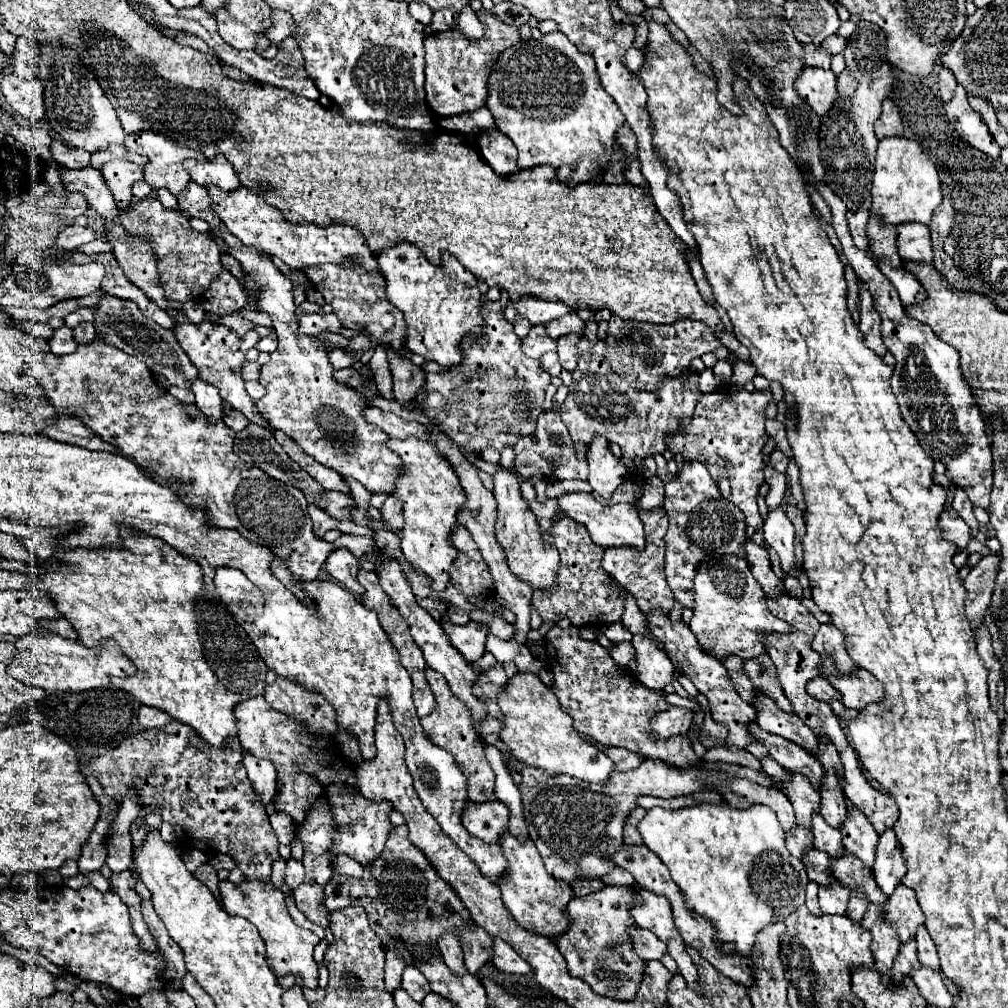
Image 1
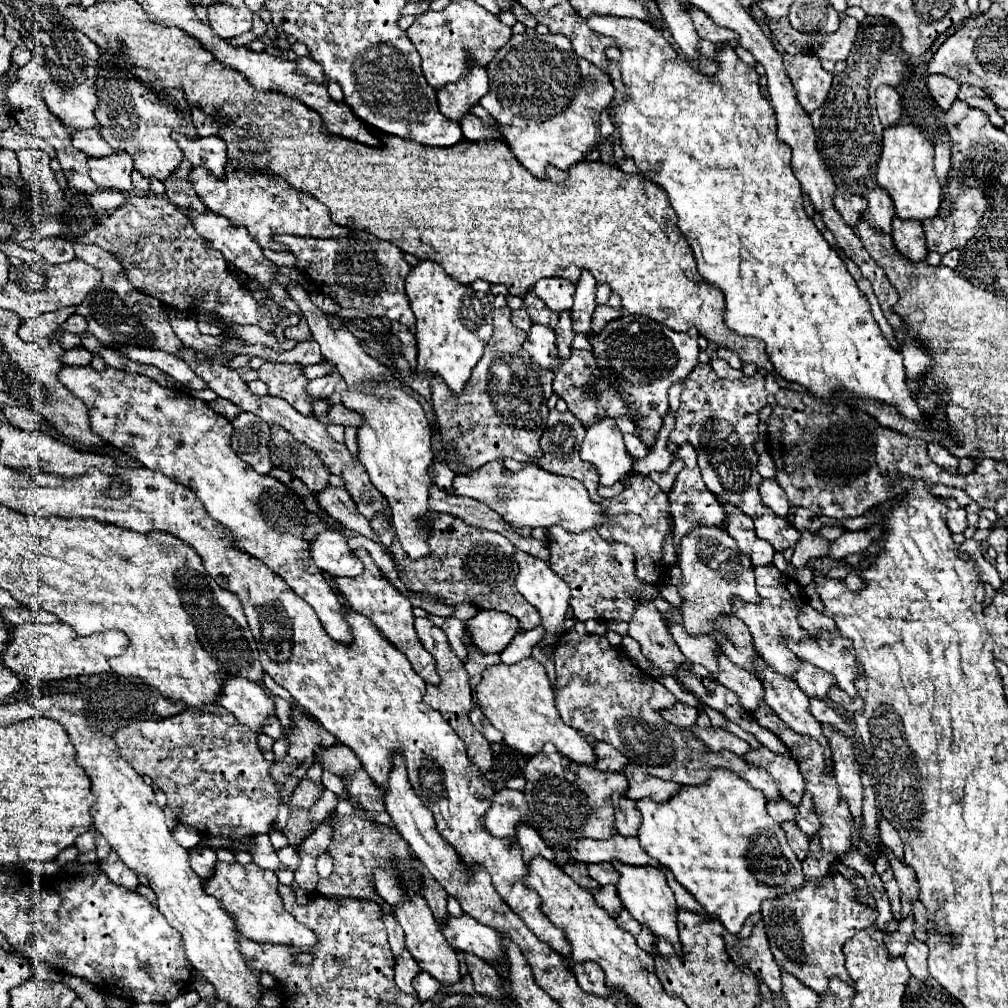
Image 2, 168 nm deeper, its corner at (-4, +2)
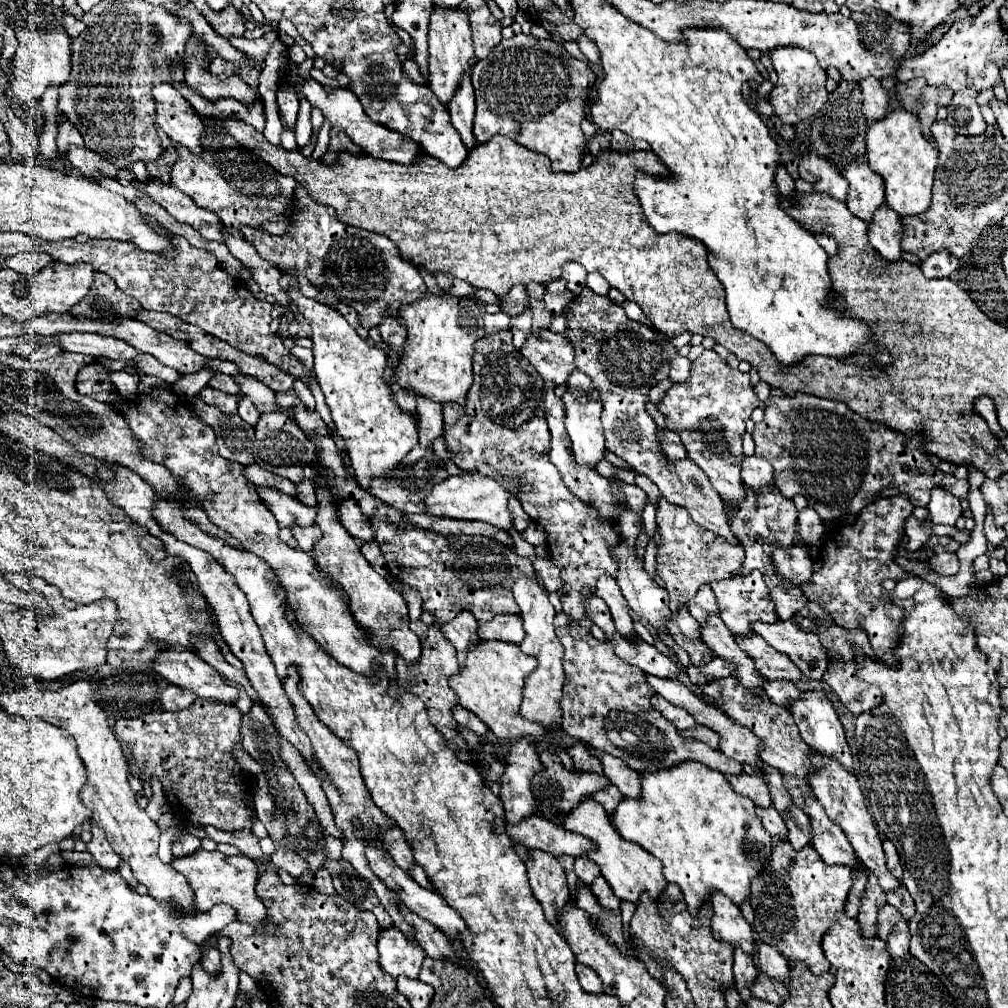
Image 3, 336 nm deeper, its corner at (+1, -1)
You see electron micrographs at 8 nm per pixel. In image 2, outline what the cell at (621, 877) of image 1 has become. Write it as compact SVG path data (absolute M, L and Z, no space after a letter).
M610 862L590 864L590 866L588 866L588 874L590 874L590 878L596 880L600 886L616 884L616 880L618 880L618 872L614 870L614 866L612 866Z

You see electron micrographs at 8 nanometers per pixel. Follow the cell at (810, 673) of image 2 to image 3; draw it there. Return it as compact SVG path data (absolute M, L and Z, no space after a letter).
M753 635L753 639L735 639L751 659L755 659L755 665L763 673L767 681L787 681L787 683L799 683L801 671L799 667L783 653L775 651L765 639L759 635Z

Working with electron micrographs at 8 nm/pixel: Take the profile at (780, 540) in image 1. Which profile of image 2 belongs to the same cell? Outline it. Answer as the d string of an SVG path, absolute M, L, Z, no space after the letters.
M764 478L760 482L760 496L762 496L762 502L768 508L772 508L780 518L788 518L788 512L790 512L788 496L784 496L784 490L780 488L780 484L776 480Z

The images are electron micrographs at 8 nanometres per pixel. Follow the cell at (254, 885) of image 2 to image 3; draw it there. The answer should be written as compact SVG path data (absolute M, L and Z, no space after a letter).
M199 849L195 855L183 857L183 859L173 859L171 863L175 867L175 871L179 871L181 875L185 875L185 879L189 881L189 885L195 891L195 907L199 911L209 911L213 905L225 903L229 907L233 907L239 915L241 923L251 925L257 933L275 933L279 929L277 923L271 923L267 919L267 907L263 905L263 901L257 897L255 887L257 887L257 879L259 879L259 867L253 859L245 857L245 855L235 855L235 857L227 857L219 851L203 851Z

